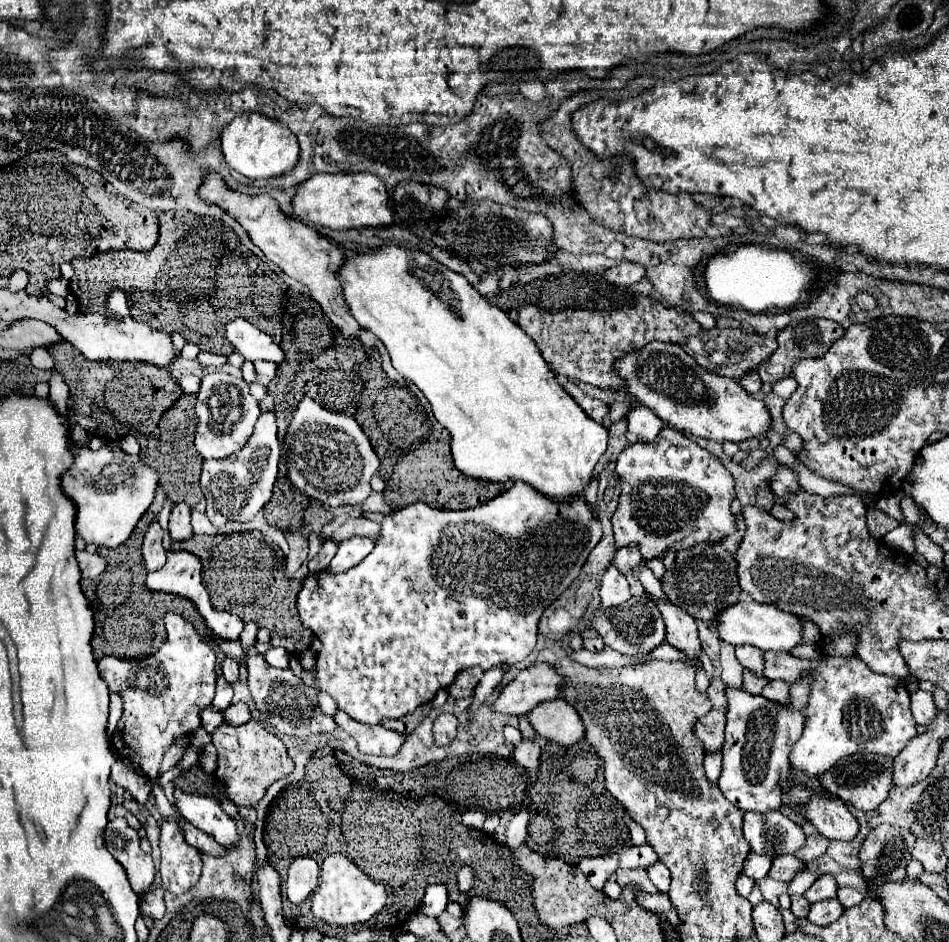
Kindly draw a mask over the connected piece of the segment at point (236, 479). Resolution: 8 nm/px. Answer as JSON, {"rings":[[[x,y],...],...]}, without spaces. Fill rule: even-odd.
{"rings":[[[271,411],[261,413],[249,443],[231,457],[207,459],[201,471],[201,491],[207,499],[207,517],[215,527],[223,527],[229,521],[251,521],[263,505],[271,499],[271,489],[277,477],[277,465],[281,457],[281,447],[277,439],[275,415]]]}

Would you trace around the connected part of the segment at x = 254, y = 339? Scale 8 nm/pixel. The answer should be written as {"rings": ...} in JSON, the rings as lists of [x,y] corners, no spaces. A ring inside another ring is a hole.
{"rings":[[[233,319],[227,323],[227,339],[235,351],[239,351],[249,361],[273,361],[277,365],[285,361],[283,349],[273,343],[267,333],[259,331],[245,319]]]}

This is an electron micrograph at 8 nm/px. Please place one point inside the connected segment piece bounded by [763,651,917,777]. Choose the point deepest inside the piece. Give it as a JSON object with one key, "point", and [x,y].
{"point":[851,709]}

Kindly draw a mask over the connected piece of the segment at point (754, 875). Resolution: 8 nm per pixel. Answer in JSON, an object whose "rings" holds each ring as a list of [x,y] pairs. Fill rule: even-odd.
{"rings":[[[749,853],[749,857],[745,859],[745,865],[743,865],[743,875],[759,881],[759,879],[763,879],[767,875],[769,867],[771,867],[771,857]]]}

